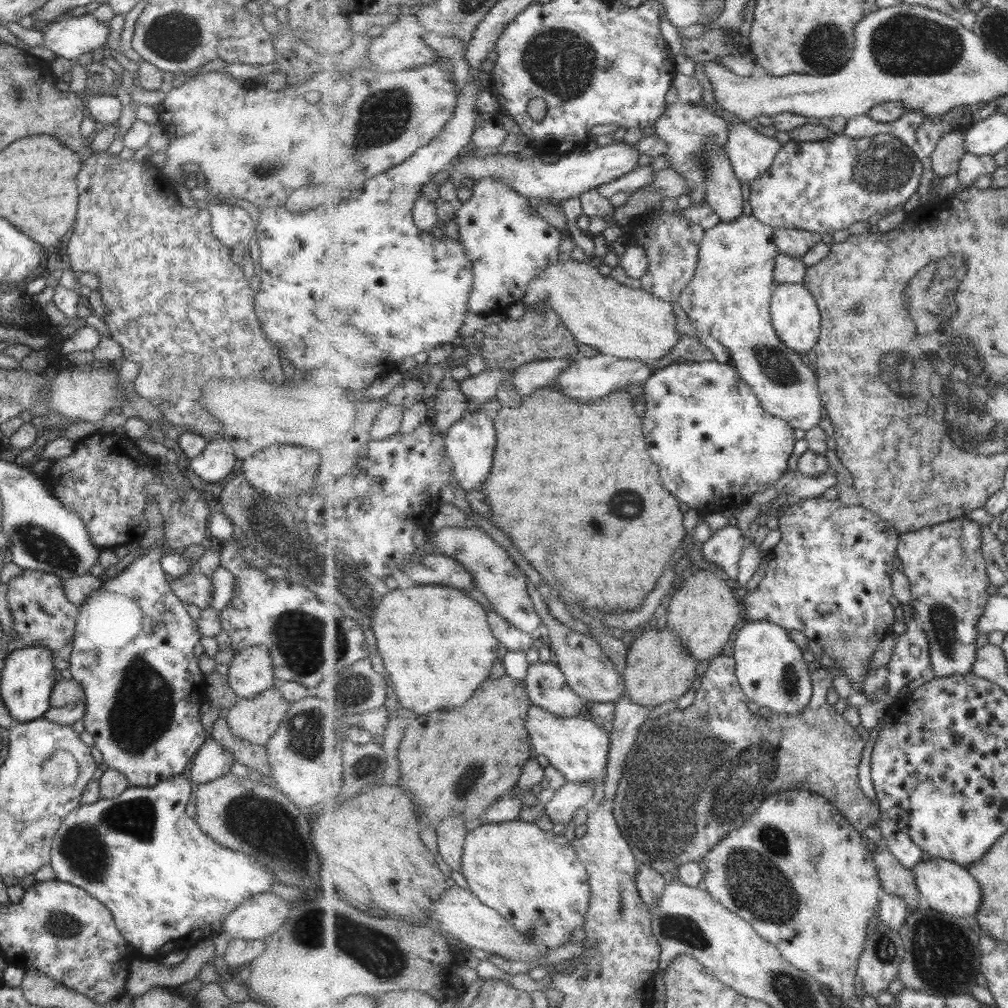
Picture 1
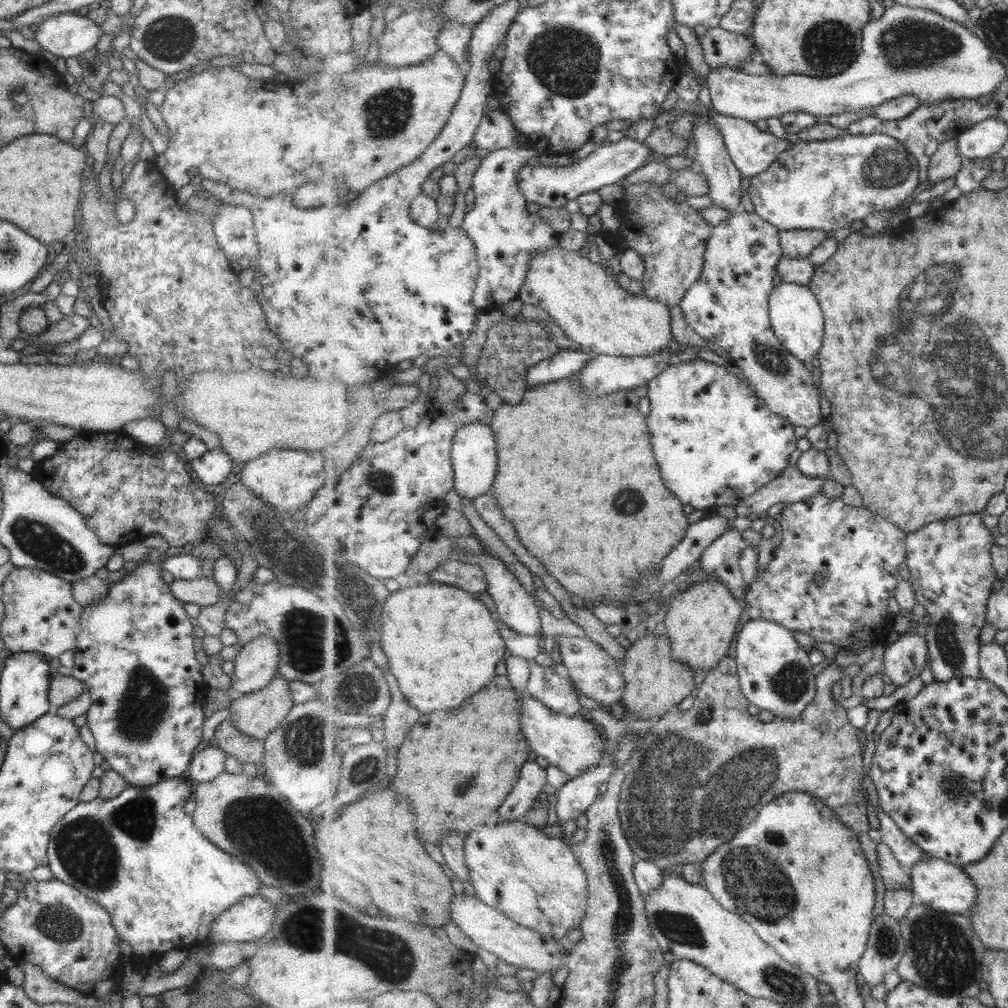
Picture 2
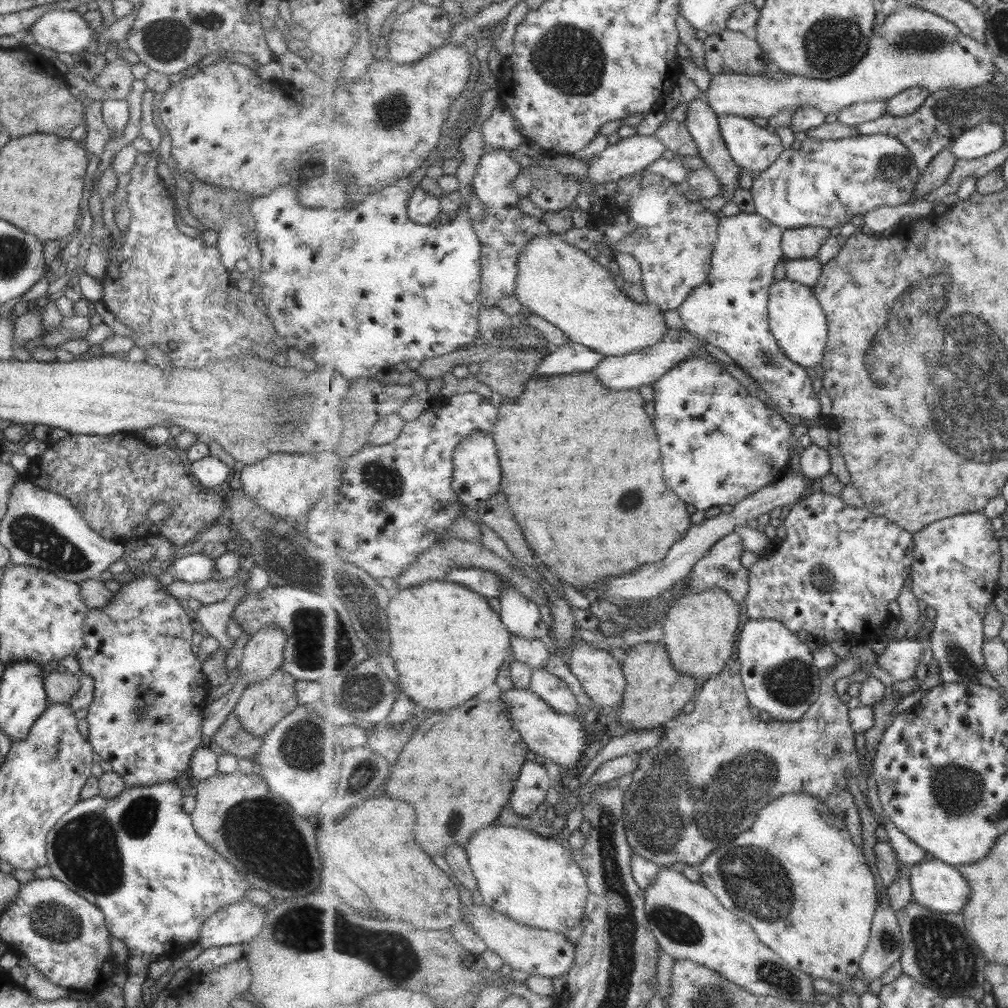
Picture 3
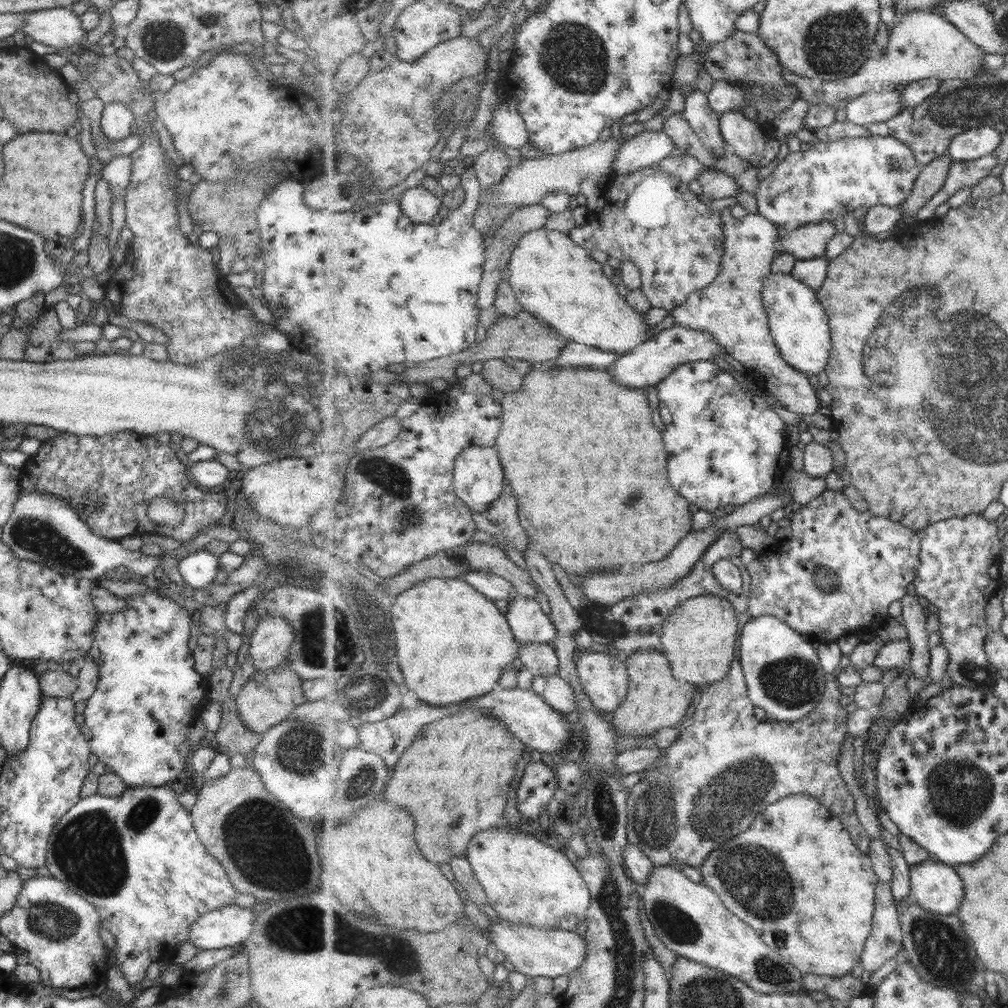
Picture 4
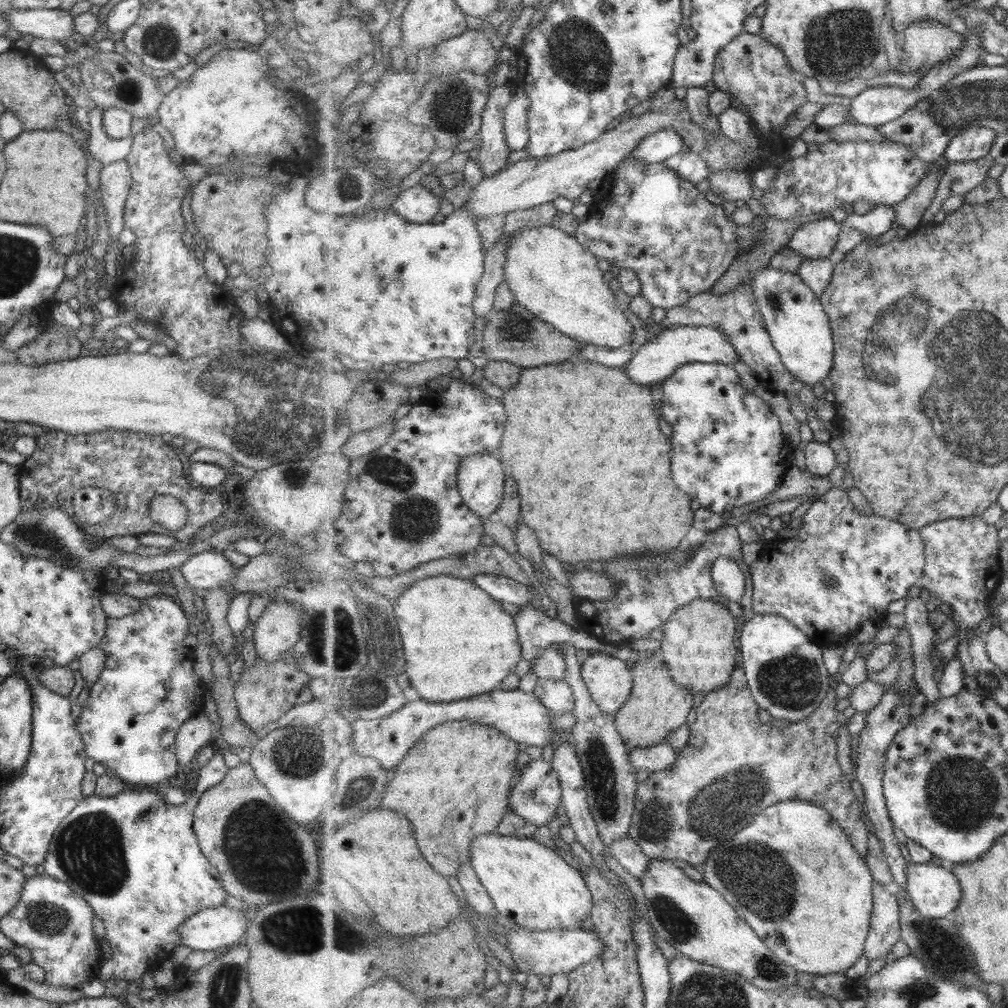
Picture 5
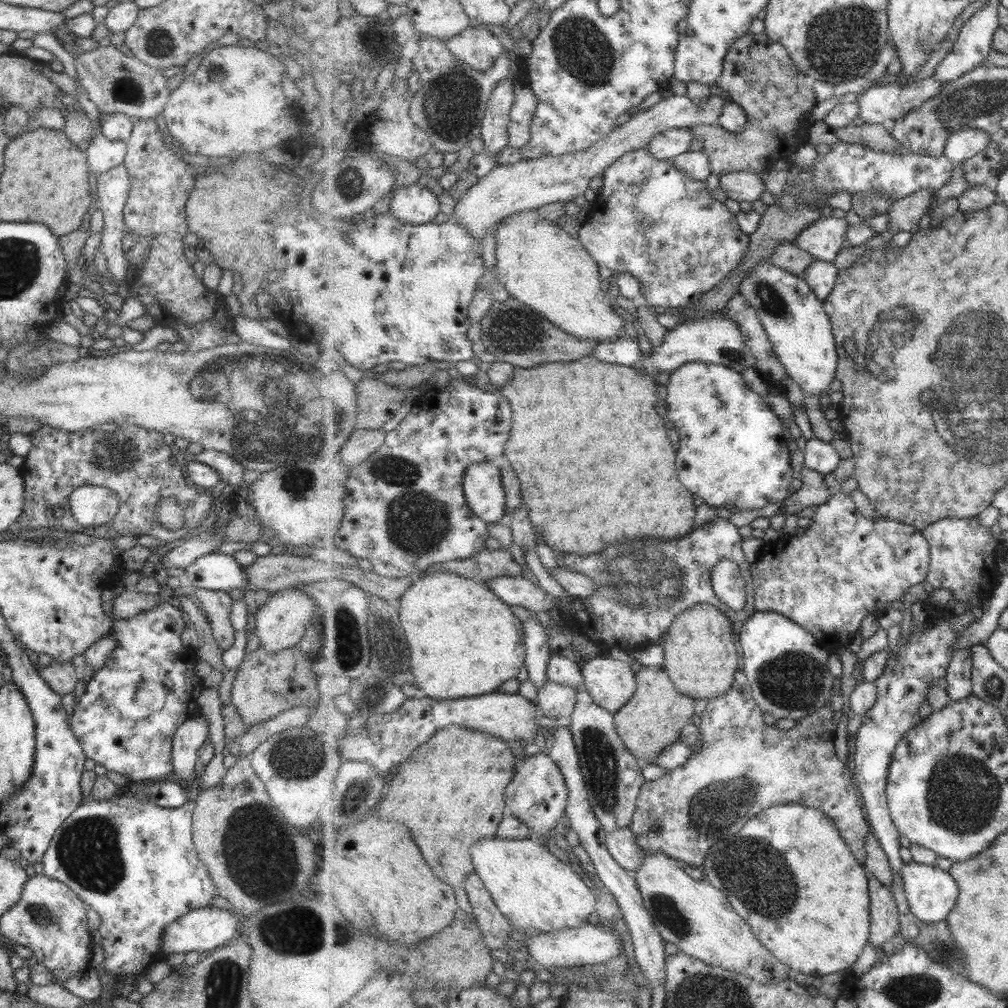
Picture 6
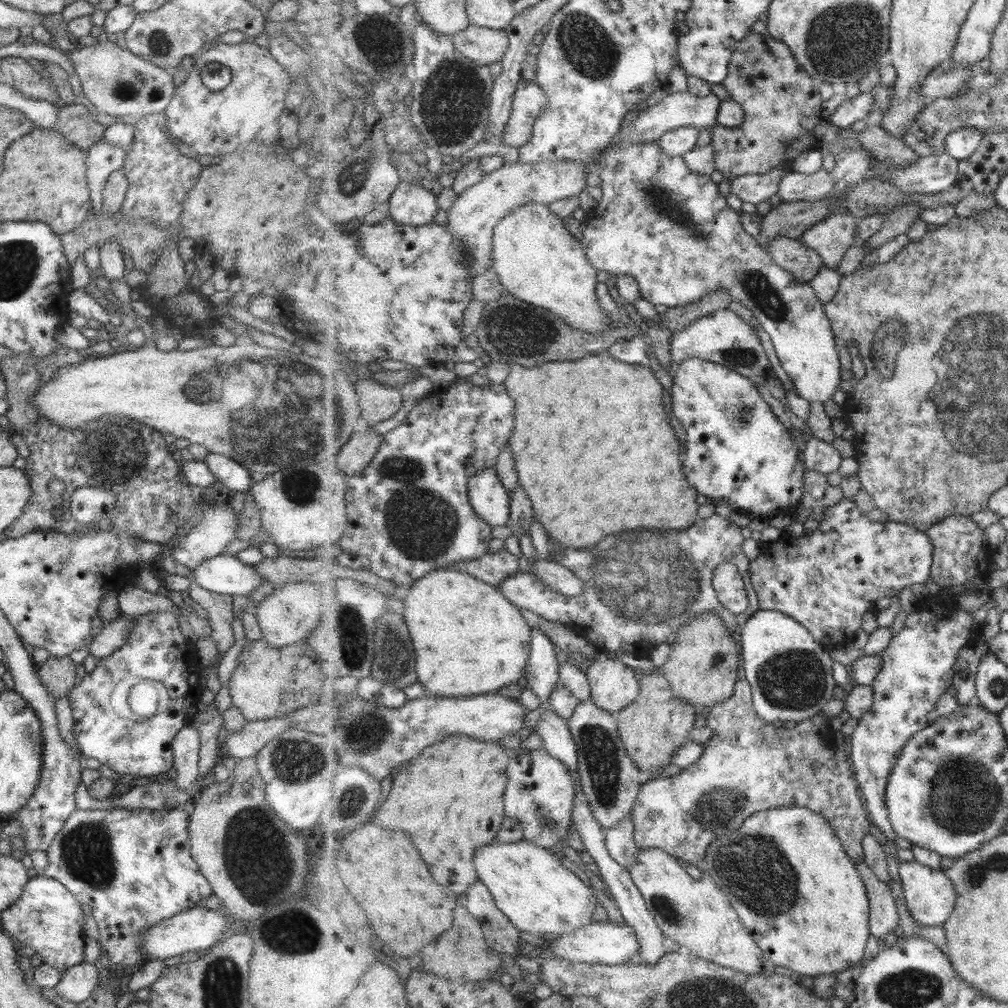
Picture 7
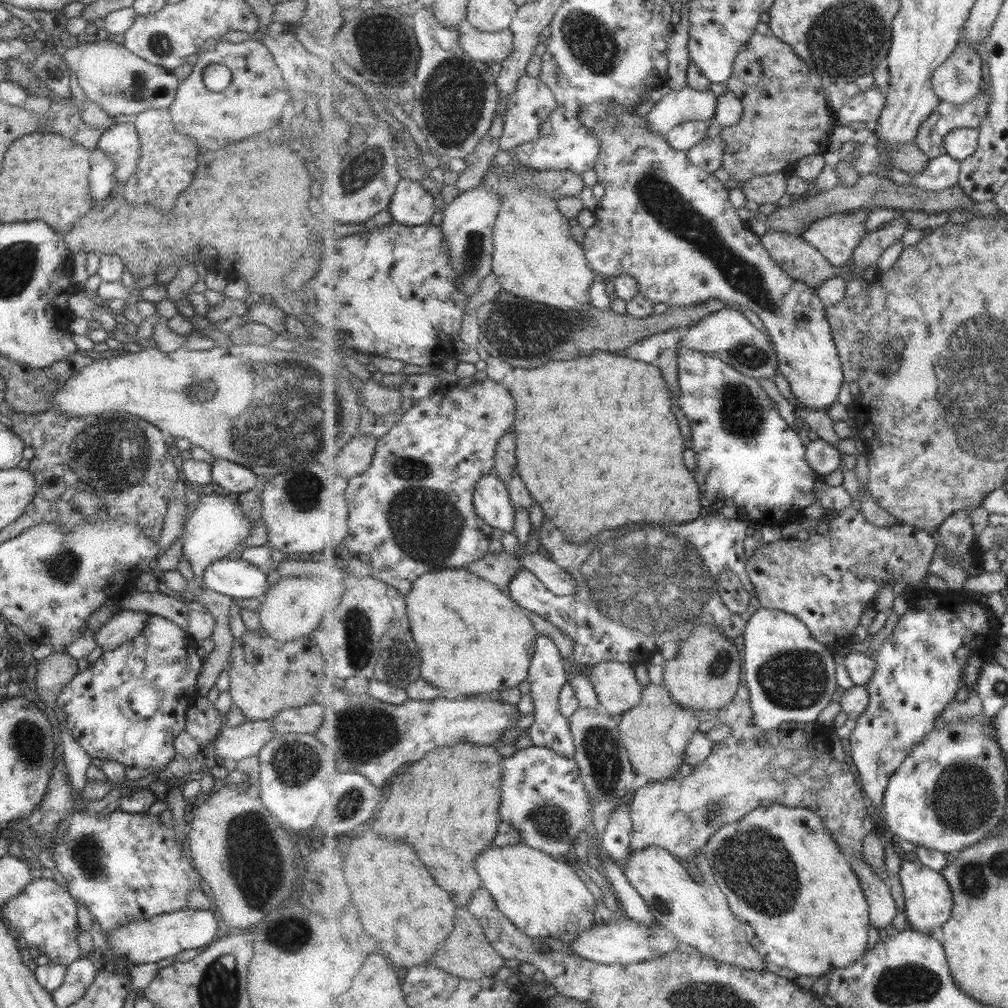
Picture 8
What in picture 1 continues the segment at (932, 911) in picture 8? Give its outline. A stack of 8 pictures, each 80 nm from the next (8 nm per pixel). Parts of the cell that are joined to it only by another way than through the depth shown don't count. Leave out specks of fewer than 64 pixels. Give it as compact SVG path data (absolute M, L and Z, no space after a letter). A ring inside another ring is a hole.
M932 857L928 861L919 862L913 871L926 907L948 916L969 918L969 920L976 918L983 902L982 886L969 872L969 867L964 867L952 860Z

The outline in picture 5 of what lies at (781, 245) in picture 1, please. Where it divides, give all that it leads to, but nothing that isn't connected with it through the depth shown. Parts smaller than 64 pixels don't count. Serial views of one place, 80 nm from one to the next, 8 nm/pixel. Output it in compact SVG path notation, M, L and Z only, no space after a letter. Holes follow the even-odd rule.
M831 217L816 218L799 226L786 246L807 258L827 259L835 250L842 228L843 222L837 223Z

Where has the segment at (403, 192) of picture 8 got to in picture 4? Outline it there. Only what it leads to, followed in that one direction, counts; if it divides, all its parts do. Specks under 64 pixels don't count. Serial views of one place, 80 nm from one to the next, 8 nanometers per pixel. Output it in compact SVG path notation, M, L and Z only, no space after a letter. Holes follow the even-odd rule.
M419 185L407 189L400 199L402 209L417 225L430 225L442 208L442 197Z

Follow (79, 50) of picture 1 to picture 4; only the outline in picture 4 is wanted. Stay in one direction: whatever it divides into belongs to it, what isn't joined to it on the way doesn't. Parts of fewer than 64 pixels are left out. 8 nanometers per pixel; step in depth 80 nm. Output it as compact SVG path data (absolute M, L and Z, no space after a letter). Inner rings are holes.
M53 7L42 11L26 13L22 31L35 42L41 42L55 49L79 46L86 36L80 18L71 8Z

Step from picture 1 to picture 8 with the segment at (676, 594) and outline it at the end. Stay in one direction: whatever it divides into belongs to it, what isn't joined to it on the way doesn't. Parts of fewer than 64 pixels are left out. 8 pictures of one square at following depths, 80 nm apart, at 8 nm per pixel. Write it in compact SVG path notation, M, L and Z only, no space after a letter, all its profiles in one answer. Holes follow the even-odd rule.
M713 623L699 625L693 634L680 643L678 655L663 665L663 683L670 690L673 700L682 707L695 710L720 710L737 696L741 686L741 668L744 666L743 656L733 641L724 635L722 628Z

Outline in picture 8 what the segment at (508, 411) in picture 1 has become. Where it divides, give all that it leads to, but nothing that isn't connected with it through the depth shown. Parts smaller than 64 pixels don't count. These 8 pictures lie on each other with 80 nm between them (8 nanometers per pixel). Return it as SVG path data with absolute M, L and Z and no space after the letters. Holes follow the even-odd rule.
M595 351L577 360L546 361L540 367L512 369L514 381L510 385L510 393L516 400L515 427L517 435L516 457L518 473L525 480L533 498L543 506L545 518L555 522L557 527L570 536L569 541L583 543L597 536L605 528L617 528L627 522L655 522L655 524L684 524L702 517L701 493L704 488L697 486L693 472L683 462L685 440L681 436L677 418L671 406L672 390L662 375L662 369L655 363L627 358L623 354L609 351Z

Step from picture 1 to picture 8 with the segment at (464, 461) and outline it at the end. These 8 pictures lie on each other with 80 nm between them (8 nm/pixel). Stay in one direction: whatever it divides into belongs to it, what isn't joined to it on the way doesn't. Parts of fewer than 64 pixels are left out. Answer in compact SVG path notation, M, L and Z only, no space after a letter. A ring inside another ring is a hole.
M489 474L475 483L474 505L478 515L493 528L513 533L515 510L508 486L497 474Z

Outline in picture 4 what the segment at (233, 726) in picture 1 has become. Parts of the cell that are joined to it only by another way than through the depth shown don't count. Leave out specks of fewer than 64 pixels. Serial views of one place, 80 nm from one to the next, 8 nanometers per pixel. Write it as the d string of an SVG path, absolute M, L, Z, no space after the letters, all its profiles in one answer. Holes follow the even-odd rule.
M286 661L265 672L254 671L233 700L242 724L251 732L261 735L268 728L287 719L296 706L305 702L301 690L301 681L302 679L295 672L289 670Z

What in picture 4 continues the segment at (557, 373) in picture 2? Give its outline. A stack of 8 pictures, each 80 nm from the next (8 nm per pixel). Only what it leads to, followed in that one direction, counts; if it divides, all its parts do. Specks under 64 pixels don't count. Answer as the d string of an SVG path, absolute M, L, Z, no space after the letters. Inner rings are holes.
M574 341L569 342L560 352L560 357L547 361L547 366L553 368L573 368L574 366L590 366L590 368L609 368L623 354L605 352Z

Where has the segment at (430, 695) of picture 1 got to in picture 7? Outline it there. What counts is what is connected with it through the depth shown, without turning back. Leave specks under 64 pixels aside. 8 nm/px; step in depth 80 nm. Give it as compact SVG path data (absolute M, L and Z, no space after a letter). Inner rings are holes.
M454 568L439 569L414 581L409 594L401 601L402 613L417 650L418 682L432 696L470 697L493 693L526 676L533 628L523 618L520 606L513 604L495 585Z

